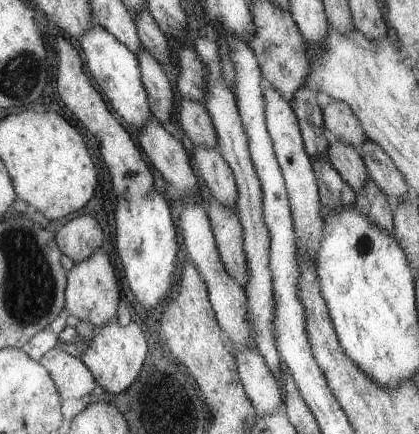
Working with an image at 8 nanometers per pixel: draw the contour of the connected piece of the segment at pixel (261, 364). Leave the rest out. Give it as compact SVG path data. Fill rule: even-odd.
M239 349L232 351L238 365L238 374L244 390L246 391L249 401L255 408L256 417L263 415L273 415L277 408L283 404L281 389L277 383L277 379L273 377L271 369L269 369L264 357L255 349Z

